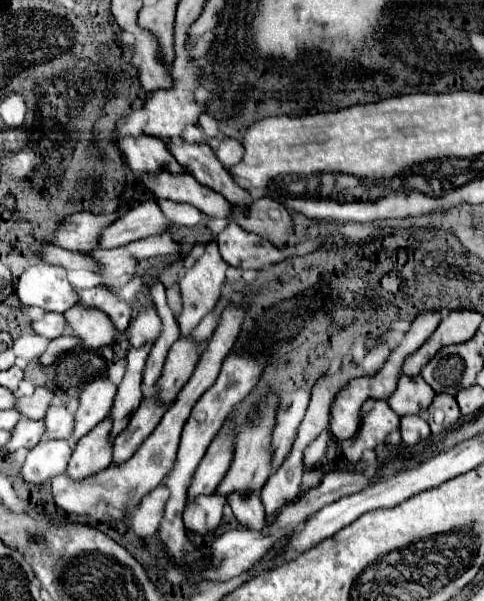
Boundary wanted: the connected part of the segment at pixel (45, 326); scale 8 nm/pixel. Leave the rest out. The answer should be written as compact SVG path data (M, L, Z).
M46 312L44 318L32 322L32 330L38 336L44 336L48 340L52 340L56 336L62 336L64 334L64 328L66 328L64 316L62 314L56 314L56 312Z

